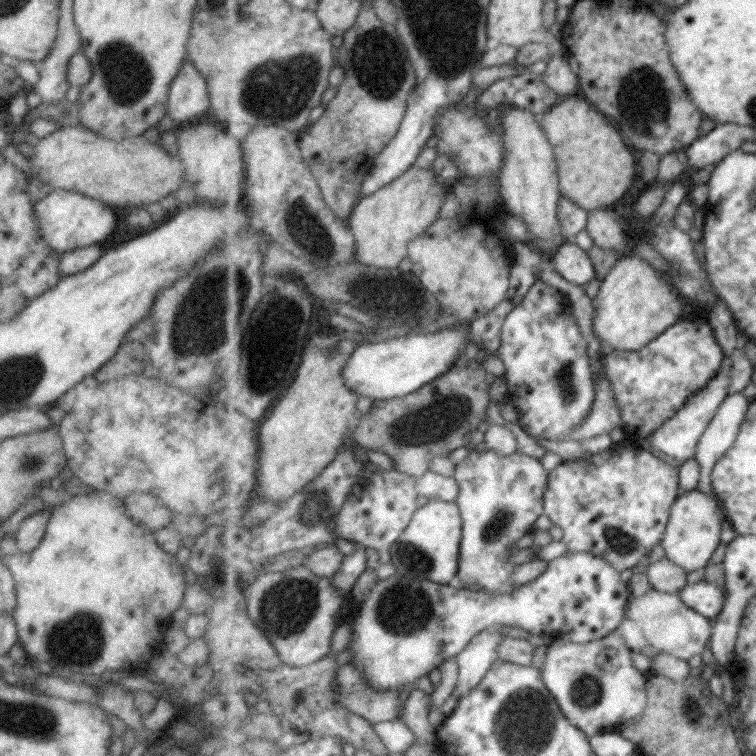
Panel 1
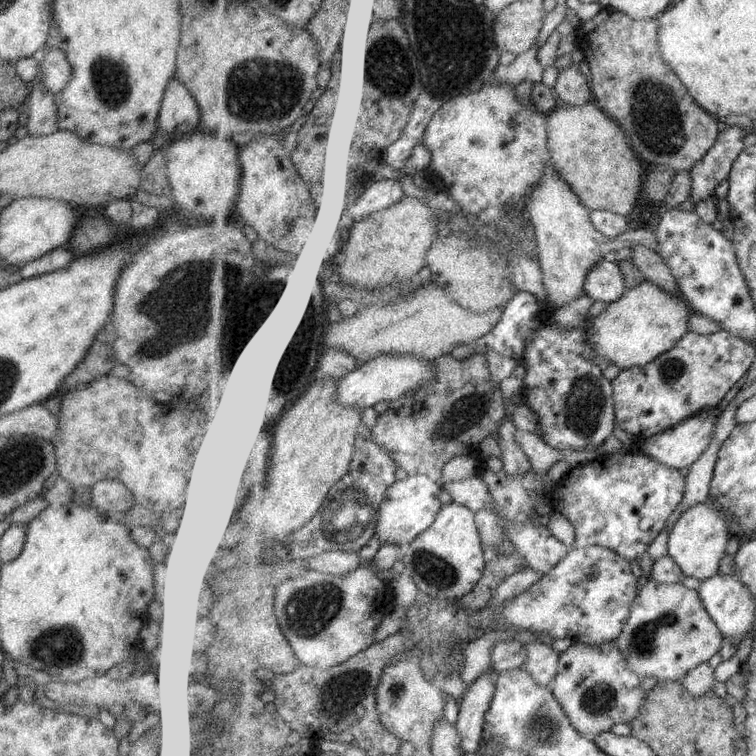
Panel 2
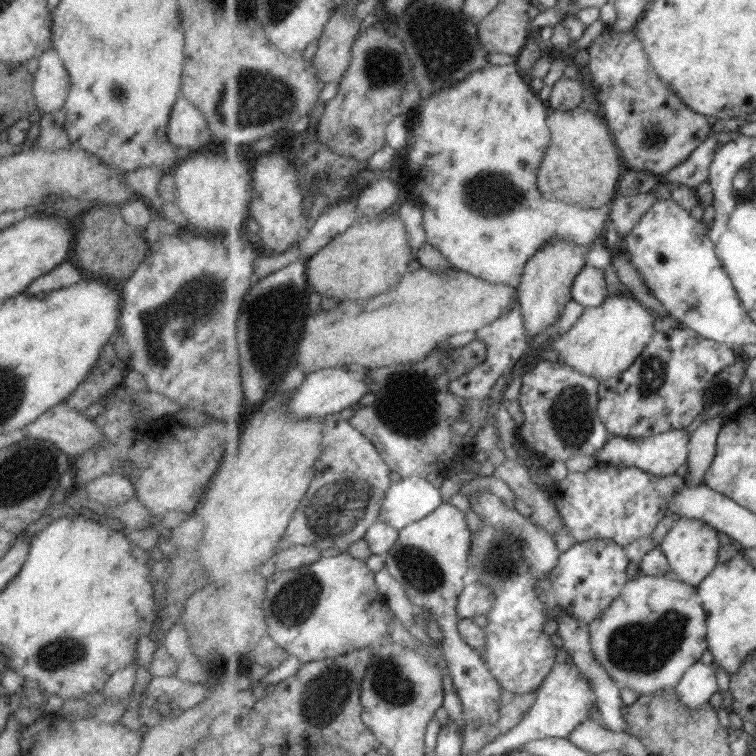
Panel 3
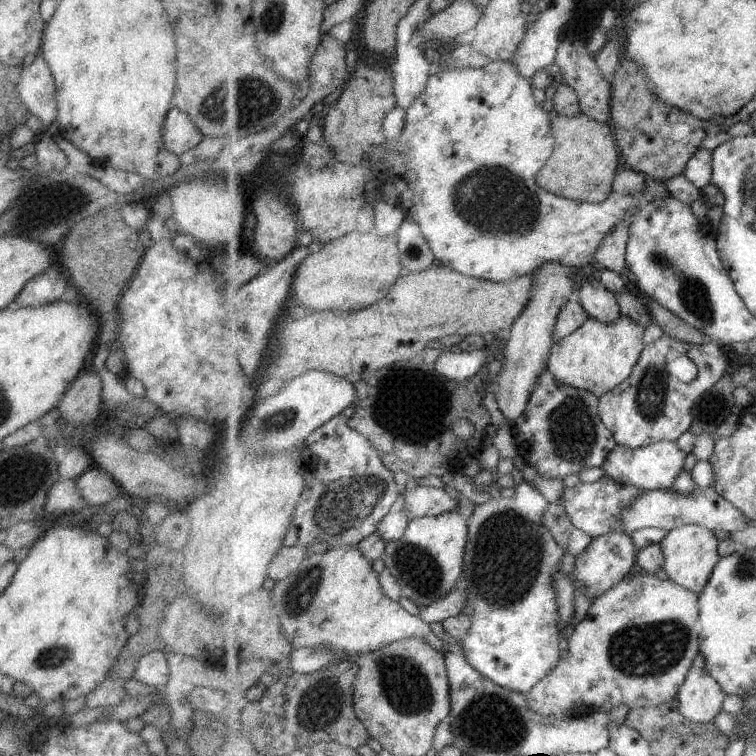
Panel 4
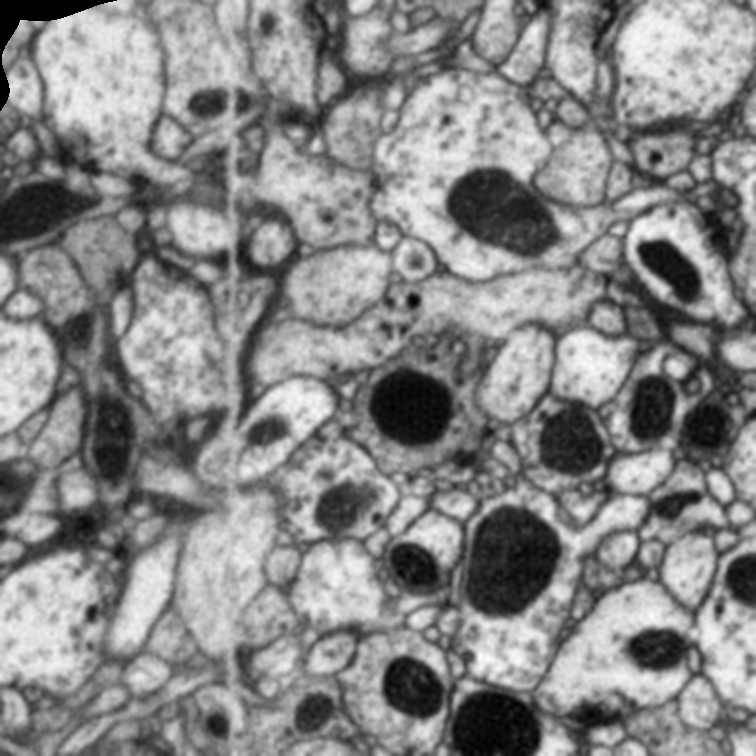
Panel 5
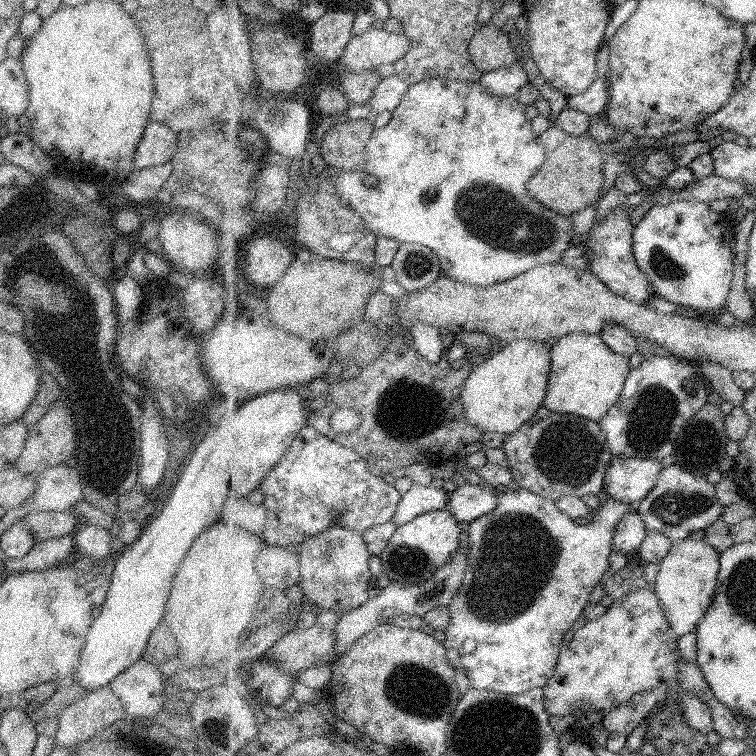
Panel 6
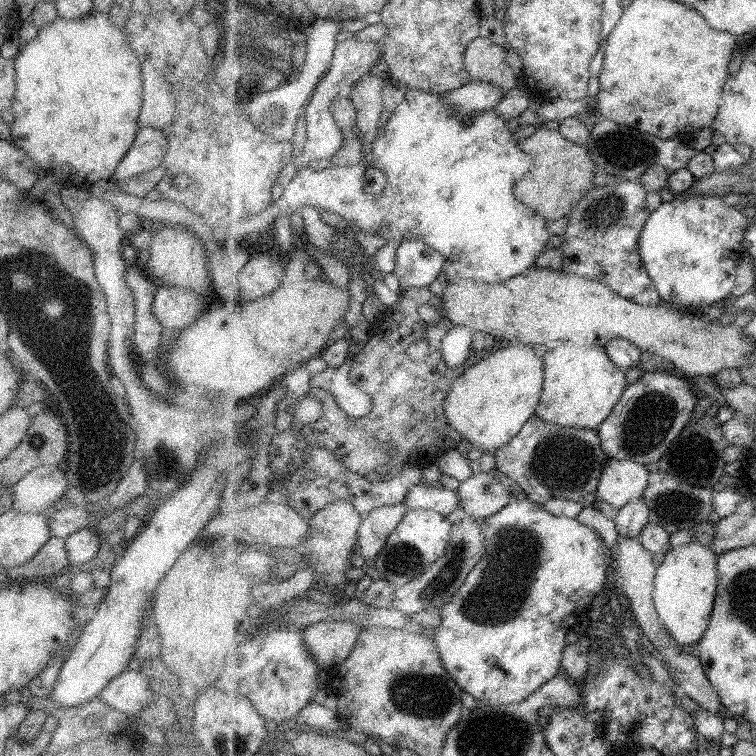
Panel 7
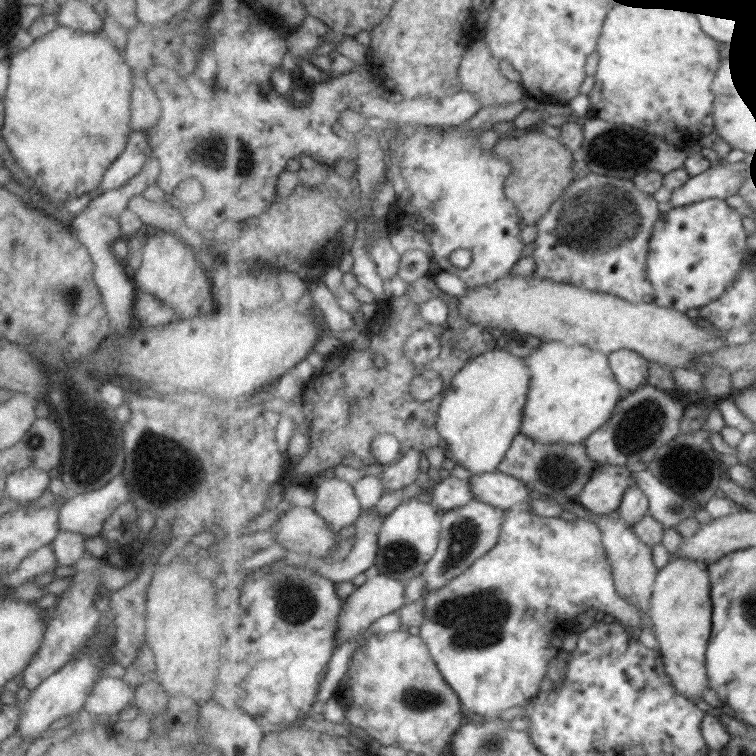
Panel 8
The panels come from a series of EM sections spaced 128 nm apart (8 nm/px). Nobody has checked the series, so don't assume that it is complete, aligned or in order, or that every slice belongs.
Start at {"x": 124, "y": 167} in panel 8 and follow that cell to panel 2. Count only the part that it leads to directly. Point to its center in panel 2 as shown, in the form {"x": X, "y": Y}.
{"x": 179, "y": 115}

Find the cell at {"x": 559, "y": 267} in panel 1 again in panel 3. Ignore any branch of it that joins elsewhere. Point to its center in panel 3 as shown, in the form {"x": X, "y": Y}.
{"x": 590, "y": 290}

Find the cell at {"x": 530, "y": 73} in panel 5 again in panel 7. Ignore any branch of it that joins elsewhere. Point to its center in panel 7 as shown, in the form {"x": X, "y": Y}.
{"x": 479, "y": 96}

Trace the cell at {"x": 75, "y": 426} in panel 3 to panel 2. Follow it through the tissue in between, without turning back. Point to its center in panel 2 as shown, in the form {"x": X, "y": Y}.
{"x": 35, "y": 420}

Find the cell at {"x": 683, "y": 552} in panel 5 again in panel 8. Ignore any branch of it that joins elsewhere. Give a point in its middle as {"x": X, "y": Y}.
{"x": 682, "y": 608}

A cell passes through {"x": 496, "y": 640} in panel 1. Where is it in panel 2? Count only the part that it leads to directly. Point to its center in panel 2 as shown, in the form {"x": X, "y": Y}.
{"x": 473, "y": 715}

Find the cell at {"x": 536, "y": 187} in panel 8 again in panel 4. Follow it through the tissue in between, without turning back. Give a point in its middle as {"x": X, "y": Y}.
{"x": 584, "y": 167}

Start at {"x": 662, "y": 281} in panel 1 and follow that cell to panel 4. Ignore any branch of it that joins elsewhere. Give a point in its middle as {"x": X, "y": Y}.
{"x": 599, "y": 357}

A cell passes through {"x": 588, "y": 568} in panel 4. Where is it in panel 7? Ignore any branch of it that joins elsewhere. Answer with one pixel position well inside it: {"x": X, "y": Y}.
{"x": 632, "y": 520}

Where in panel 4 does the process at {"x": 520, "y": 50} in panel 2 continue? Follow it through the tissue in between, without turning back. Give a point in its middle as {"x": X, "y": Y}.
{"x": 503, "y": 26}

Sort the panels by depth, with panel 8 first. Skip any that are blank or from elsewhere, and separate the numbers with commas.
8, 7, 6, 5, 4, 3, 2, 1

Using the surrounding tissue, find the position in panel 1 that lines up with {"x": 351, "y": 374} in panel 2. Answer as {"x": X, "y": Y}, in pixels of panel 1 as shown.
{"x": 335, "y": 370}

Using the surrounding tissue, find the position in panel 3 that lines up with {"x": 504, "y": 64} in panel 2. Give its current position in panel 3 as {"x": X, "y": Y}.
{"x": 495, "y": 62}

